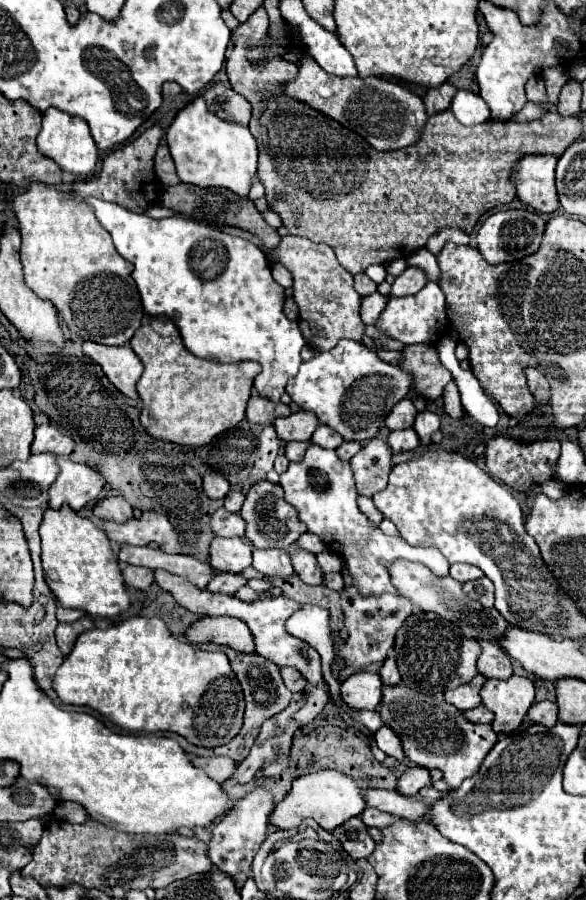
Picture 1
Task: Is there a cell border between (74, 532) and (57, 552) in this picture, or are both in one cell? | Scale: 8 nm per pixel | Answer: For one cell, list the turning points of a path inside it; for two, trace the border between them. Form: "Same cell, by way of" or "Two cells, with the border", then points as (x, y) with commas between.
Same cell, by way of (66, 541)

